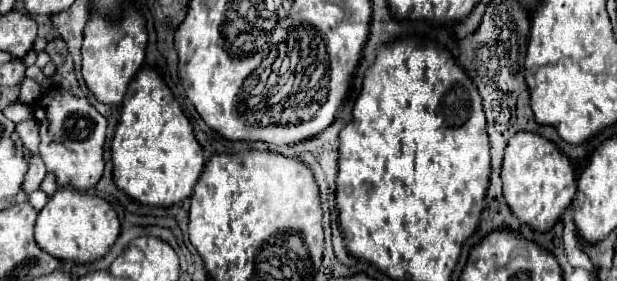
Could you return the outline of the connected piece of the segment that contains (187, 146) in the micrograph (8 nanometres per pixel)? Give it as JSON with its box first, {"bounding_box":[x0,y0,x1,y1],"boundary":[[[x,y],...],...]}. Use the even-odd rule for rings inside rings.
{"bounding_box":[111,68,205,206],"boundary":[[[151,68],[139,70],[137,76],[129,84],[129,90],[121,104],[119,124],[115,128],[115,136],[111,142],[111,160],[113,160],[115,184],[123,192],[127,192],[131,198],[135,198],[143,204],[151,204],[151,206],[181,204],[185,198],[191,196],[193,186],[195,186],[197,178],[201,176],[205,158],[203,158],[203,150],[201,150],[199,142],[195,140],[193,126],[189,124],[179,102],[173,98],[171,90],[165,86],[161,76]]]}

